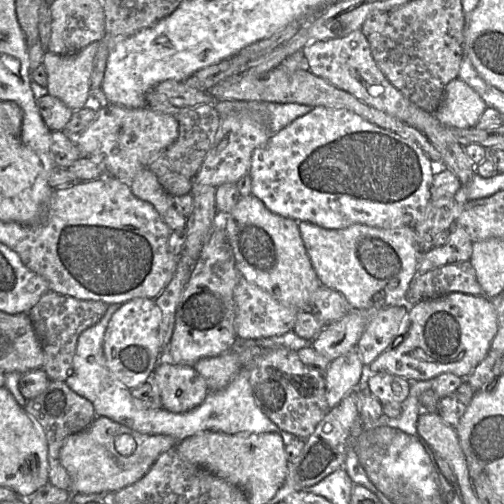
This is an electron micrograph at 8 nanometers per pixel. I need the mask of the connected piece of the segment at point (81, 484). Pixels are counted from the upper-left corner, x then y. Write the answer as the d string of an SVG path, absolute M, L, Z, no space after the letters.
M96 415L86 429L70 435L60 449L60 463L71 479L68 491L97 495L117 492L141 479L157 458L177 443L171 436L141 434L108 417Z

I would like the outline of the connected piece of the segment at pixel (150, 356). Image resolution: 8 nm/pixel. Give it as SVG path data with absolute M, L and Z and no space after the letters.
M155 299L126 301L110 318L103 339L105 362L113 376L126 388L133 389L149 381L149 376L163 358L159 328L160 310Z

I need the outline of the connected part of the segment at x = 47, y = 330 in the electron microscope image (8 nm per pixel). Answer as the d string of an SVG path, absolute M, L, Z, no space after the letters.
M48 291L30 309L28 315L43 350L42 369L50 381L65 381L67 379L72 368L79 335L85 329L95 325L103 317L108 307L109 305L102 301L79 300Z

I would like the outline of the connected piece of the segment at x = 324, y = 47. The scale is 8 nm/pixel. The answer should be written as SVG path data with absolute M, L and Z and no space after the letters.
M362 30L331 40L317 40L308 43L301 50L307 59L308 69L324 78L337 88L354 95L364 103L377 108L412 126L423 122L441 124L433 113L427 112L410 102L394 87L381 72L373 59L368 37Z

